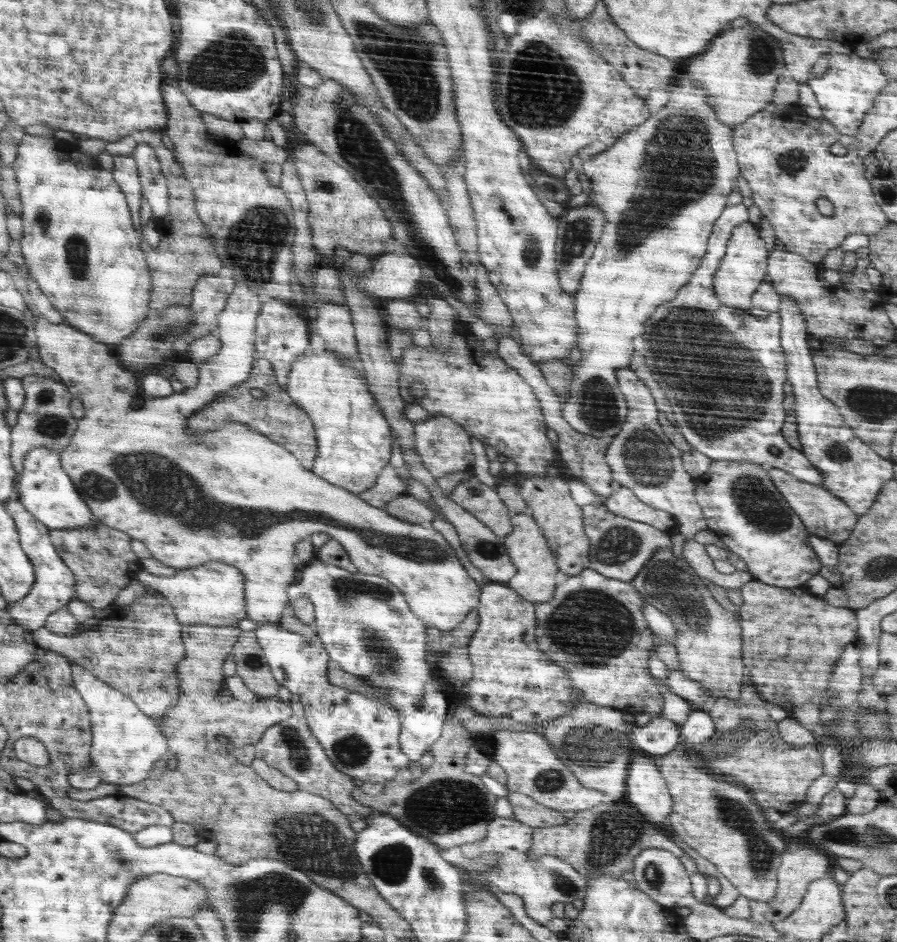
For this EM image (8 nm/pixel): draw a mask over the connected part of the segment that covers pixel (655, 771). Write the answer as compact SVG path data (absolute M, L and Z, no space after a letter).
M635 756L627 764L624 801L634 805L652 826L669 825L673 797L661 769L648 756Z

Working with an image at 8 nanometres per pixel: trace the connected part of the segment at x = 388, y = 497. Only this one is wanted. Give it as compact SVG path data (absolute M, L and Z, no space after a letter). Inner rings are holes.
M386 465L386 472L381 472L382 480L378 480L368 491L364 491L359 496L362 500L369 502L376 508L385 508L387 504L398 498L399 496L409 494L406 491L406 485L402 482L402 478L398 476L392 465Z

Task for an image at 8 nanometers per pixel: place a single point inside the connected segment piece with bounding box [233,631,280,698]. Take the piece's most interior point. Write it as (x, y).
(252, 667)

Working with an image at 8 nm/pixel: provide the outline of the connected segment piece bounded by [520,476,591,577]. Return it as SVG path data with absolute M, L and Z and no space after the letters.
M554 476L554 478L525 477L520 482L520 488L522 496L528 504L528 512L540 525L550 548L557 554L557 564L562 572L568 577L576 576L588 568L591 563L588 562L590 540L582 528L582 512L580 512L572 494L568 494L569 486L566 486L566 478L564 476Z

